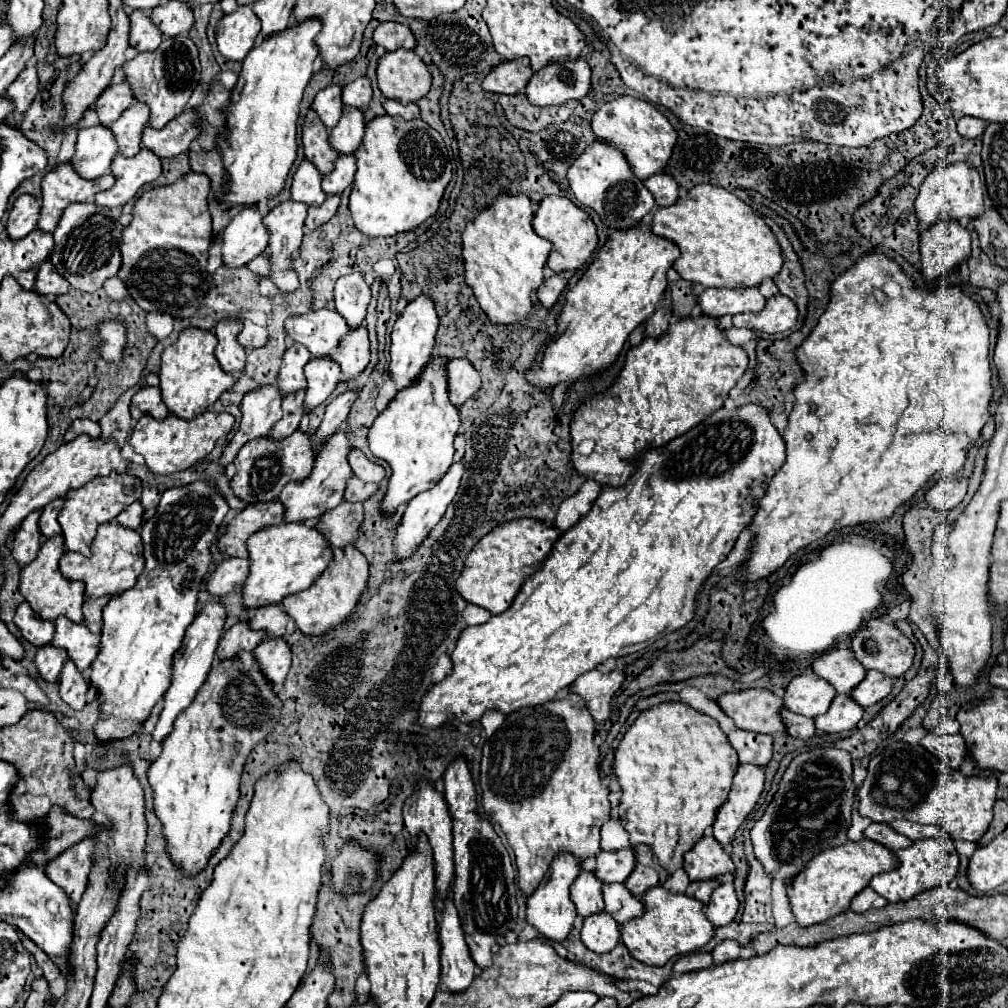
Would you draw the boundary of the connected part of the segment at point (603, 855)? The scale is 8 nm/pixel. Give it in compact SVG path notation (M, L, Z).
M632 847L620 851L600 851L596 855L594 875L602 883L622 883L632 869L634 869Z

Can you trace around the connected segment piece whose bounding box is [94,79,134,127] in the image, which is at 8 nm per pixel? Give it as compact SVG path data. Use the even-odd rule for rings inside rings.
M118 79L104 91L104 95L98 97L94 109L98 113L100 123L104 127L110 127L112 121L116 121L132 103L134 99L130 99L130 87L126 87L126 79Z

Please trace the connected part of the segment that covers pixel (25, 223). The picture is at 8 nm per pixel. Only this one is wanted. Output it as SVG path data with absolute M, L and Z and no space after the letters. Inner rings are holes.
M20 195L8 213L8 221L6 221L8 237L22 239L30 231L34 231L38 223L38 215L40 215L40 203L32 195Z

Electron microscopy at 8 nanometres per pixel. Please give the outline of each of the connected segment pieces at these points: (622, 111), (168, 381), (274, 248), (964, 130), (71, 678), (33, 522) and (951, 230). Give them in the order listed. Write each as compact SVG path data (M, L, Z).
M618 97L602 105L592 117L592 131L602 143L616 147L626 157L632 173L642 181L664 169L666 159L670 159L670 149L676 143L676 131L668 119L654 105L636 97Z
M188 327L180 333L178 341L164 349L162 363L160 363L160 389L162 399L168 405L170 413L182 419L194 419L196 415L204 413L224 391L234 387L234 377L222 371L218 359L214 357L216 335L204 329Z
M286 201L276 205L270 213L266 213L266 217L262 219L270 239L268 239L268 247L264 249L266 259L270 263L270 273L268 279L282 291L282 293L292 293L300 287L298 275L292 267L292 253L296 253L300 249L302 243L302 235L304 235L304 219L306 219L306 209L302 207L302 203L294 203L294 201Z
M960 117L958 119L958 133L962 137L968 137L968 139L974 139L974 137L980 137L986 129L986 123L982 119L974 119L974 117Z
M66 661L64 669L60 671L60 699L74 711L80 711L88 701L88 681L70 661Z
M40 511L30 513L20 529L14 533L12 541L10 541L10 549L12 549L12 557L18 565L28 565L30 561L36 559L36 553L40 549L40 531L38 531L38 517Z
M940 219L920 233L920 255L926 281L934 281L970 257L970 233L956 219Z

